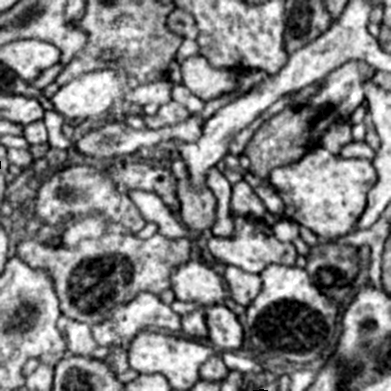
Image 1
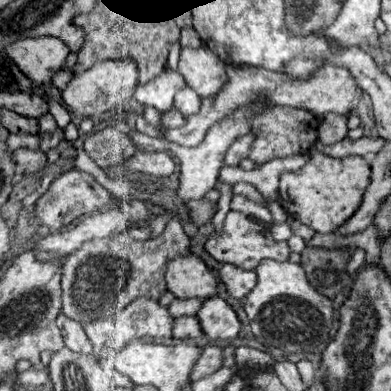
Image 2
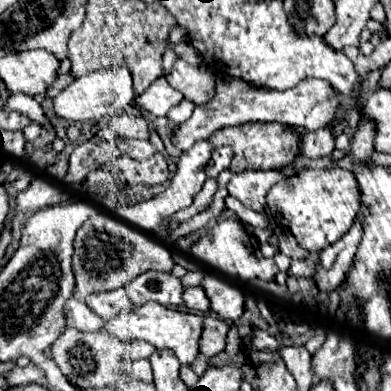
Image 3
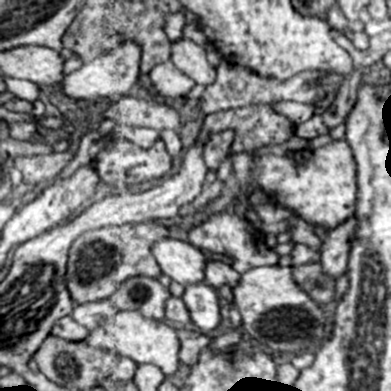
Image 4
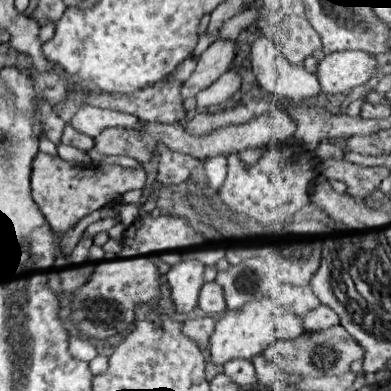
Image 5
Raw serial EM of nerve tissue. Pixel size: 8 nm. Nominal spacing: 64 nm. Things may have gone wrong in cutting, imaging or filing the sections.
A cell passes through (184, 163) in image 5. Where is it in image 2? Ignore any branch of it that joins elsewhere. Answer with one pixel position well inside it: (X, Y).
(240, 152)

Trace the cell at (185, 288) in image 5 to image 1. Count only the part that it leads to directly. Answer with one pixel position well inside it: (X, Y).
(226, 331)

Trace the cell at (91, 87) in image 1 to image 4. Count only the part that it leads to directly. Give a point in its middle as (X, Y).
(111, 76)

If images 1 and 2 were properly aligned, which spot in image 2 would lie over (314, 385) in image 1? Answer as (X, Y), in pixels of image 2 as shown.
(316, 380)

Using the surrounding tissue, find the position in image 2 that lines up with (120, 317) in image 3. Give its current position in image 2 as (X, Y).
(106, 343)

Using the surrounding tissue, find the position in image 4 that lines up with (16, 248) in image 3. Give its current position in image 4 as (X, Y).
(6, 274)

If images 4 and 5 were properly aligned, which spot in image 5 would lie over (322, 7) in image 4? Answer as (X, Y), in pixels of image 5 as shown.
(64, 5)

